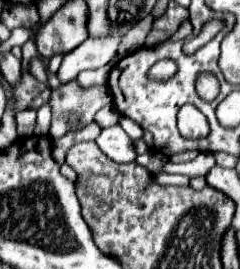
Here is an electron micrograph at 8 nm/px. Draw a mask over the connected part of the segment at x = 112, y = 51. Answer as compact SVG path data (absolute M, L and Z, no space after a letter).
M119 36L87 38L81 46L63 56L63 64L59 68L59 80L71 82L83 70L95 70L109 64L117 54L119 42L121 42Z

